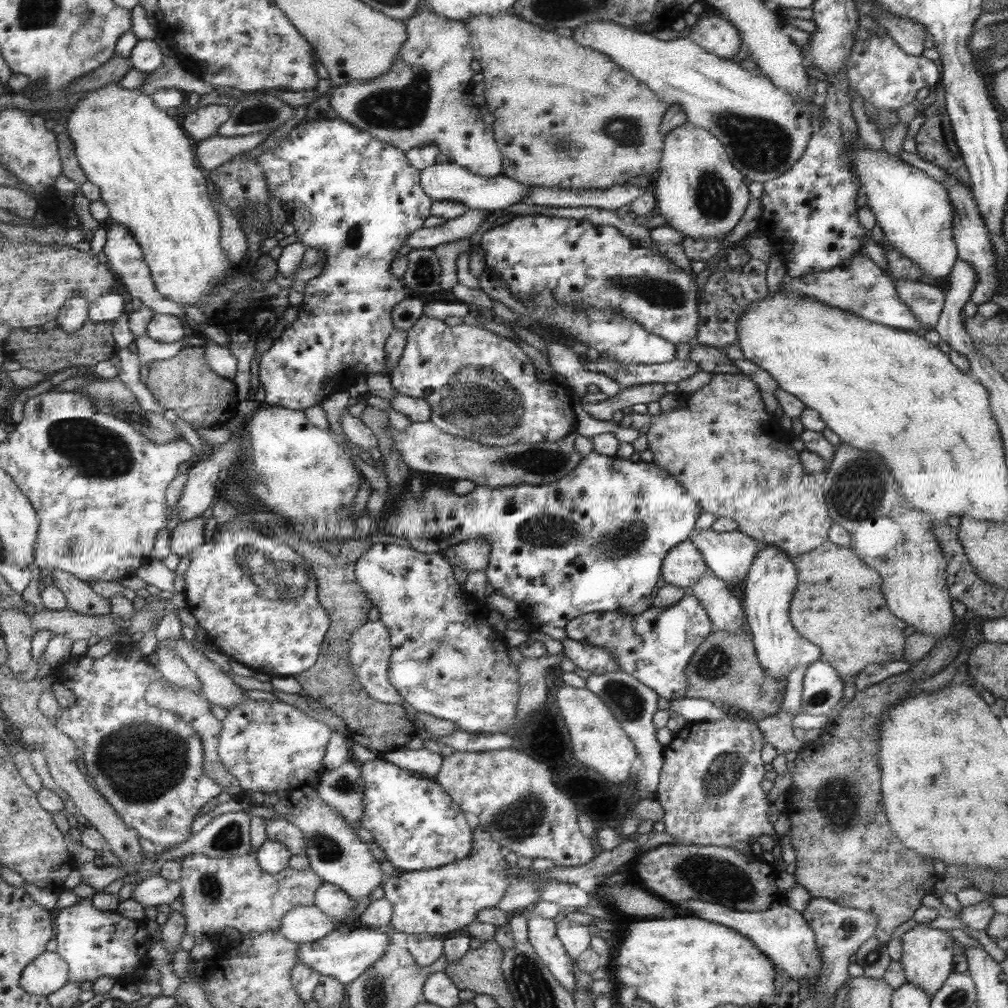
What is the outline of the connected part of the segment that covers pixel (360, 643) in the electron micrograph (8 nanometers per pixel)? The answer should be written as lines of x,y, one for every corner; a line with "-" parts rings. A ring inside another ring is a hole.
369,620
351,636
349,658
351,659
352,670
355,671
356,678
358,678
362,684
363,690
366,691
371,698
378,700
378,702
400,705
400,697
403,700
404,698
396,691
390,678
390,658
392,652
391,633
387,629
387,625
380,620

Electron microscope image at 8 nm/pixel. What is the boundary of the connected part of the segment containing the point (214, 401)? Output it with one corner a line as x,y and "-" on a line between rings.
201,346
182,347
182,350
172,358
149,363
149,375
144,385
155,396
160,408
174,410
177,418
182,418
195,430
222,426
238,415
236,414
238,408
236,386
223,376
218,376
210,368

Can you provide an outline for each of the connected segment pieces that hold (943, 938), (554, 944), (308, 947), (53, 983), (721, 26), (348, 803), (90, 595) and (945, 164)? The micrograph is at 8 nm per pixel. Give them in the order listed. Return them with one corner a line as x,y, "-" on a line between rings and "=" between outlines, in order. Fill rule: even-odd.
916,923
901,936
902,966
906,972
907,982
926,989
932,996
943,988
944,982
955,970
955,942
945,930
933,928
930,923
=
536,915
527,918
528,940
540,960
546,964
558,982
567,988
571,995
575,989
573,961
566,947
558,937
558,923
553,918
=
359,928
348,932
333,930
316,942
299,944
299,965
314,969
321,976
337,978
345,985
358,980
368,969
378,963
387,953
392,943
392,935
388,929
=
58,952
42,954
23,974
24,990
36,996
50,996
71,980
71,964
=
718,14
698,19
688,37
723,59
734,58
743,45
739,30
=
350,759
333,771
326,770
317,790
326,804
338,810
339,814
353,825
358,825
364,817
365,784
360,765
355,759
=
63,570
52,572
54,584
65,592
70,609
91,615
114,614
112,600
98,594
90,583
=
936,87
936,98
924,109
926,120
915,134
917,154
924,162
936,164
970,186
971,178
955,144
946,103
944,88

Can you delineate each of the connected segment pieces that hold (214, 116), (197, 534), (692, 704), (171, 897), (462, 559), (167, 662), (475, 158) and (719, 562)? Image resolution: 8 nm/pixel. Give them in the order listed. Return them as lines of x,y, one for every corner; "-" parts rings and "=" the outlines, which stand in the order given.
206,105
194,110
186,110
184,118
184,130
191,134
197,141
210,138
217,134
217,128
229,119
231,109
226,105
=
202,515
178,523
172,530
171,552
180,557
187,556
191,550
205,541
204,527
205,523
=
687,697
670,702
670,712
678,713
678,715
682,716
682,719
686,719
689,724
696,722
714,723
729,716
722,707
716,708
716,706
708,700
=
158,874
139,882
131,898
143,906
170,905
179,899
182,889
179,881
166,880
=
473,538
453,547
446,558
452,566
464,568
467,572
485,570
489,565
491,545
485,538
=
160,646
155,652
158,654
159,660
157,669
167,682
202,694
202,686
200,686
200,680
196,678
195,672
173,648
=
425,8
419,12
416,17
410,17
405,21
407,25
407,40
403,42
403,48
399,50
398,60
390,69
384,71
379,77
373,78
371,81
350,81
346,85
338,85
332,87
327,92
329,105
334,108
334,112
338,114
337,118
346,119
353,123
360,130
367,131
368,134
374,135
375,138
382,142
391,143
392,146
398,147
402,151
415,149
422,146
438,146
442,154
448,156
448,163
456,163
458,166
466,168
470,172
477,175
482,175
488,178
498,177
503,174
503,153
500,150
499,143
496,142
493,124
484,122
483,114
476,107
472,107
472,94
468,92
468,78
472,78
472,54
475,54
475,49
471,45
471,30
462,21
455,21
444,18
438,14
434,14
431,10
=
711,528
697,532
690,540
703,553
709,570
730,587
747,580
751,566
764,545
743,531
718,534

